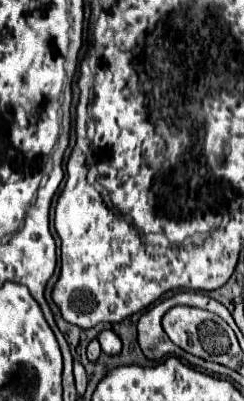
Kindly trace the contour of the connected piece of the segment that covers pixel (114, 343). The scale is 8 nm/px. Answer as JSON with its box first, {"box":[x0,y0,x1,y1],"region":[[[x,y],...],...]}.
{"box":[98,329,122,355],"region":[[[104,329],[104,331],[98,335],[98,341],[100,341],[102,351],[104,351],[106,355],[118,355],[120,349],[122,349],[120,337],[118,337],[114,331],[110,331],[110,329]]]}

